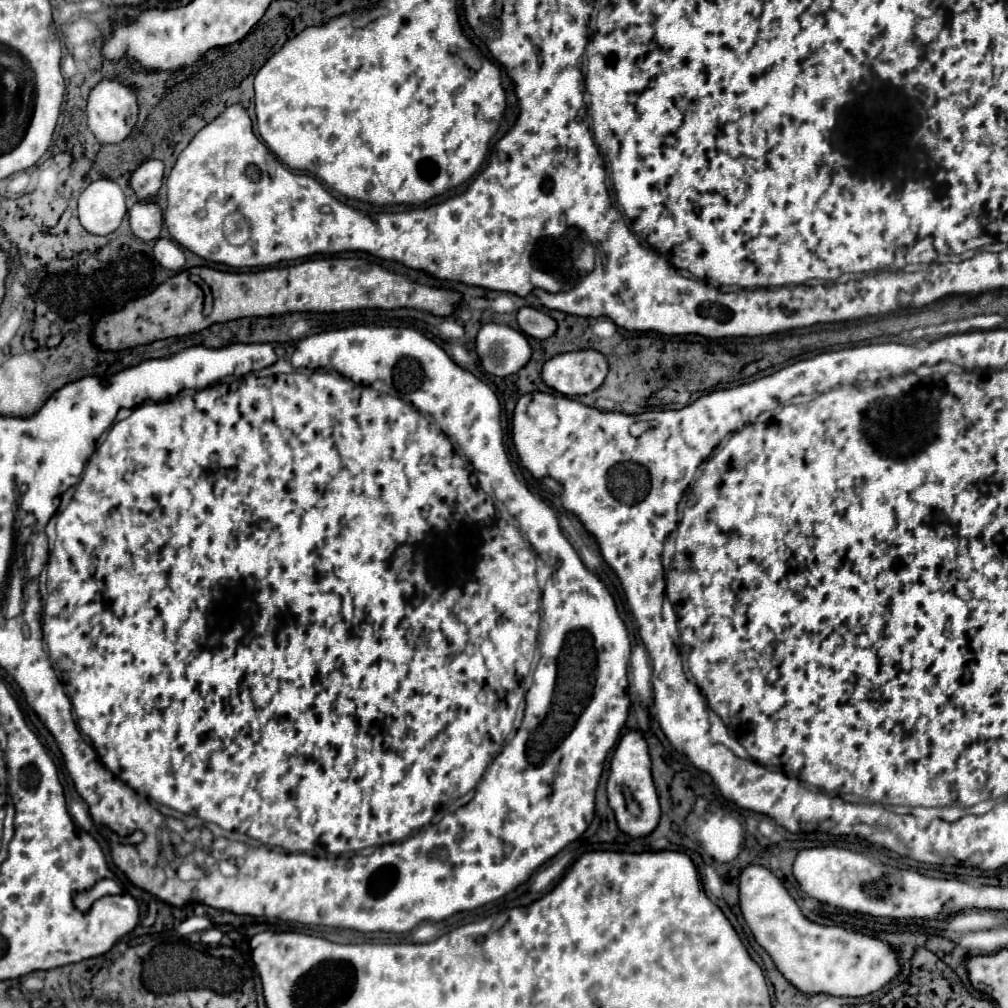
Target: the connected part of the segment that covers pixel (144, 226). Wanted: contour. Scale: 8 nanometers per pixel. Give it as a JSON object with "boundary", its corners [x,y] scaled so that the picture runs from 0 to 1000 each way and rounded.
{"boundary":[[[139,199],[129,209],[129,225],[141,239],[155,239],[161,227],[161,209],[151,199]]]}

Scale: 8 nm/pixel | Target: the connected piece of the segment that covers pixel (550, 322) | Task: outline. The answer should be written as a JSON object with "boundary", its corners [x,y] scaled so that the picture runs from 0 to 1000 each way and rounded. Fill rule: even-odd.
{"boundary":[[[518,305],[514,309],[514,322],[524,334],[528,334],[532,338],[544,336],[544,332],[550,332],[552,324],[554,324],[546,313],[542,313],[536,307],[530,307],[530,305]]]}

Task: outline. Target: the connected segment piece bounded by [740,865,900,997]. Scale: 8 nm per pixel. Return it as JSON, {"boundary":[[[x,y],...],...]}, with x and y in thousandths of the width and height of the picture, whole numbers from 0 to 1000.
{"boundary":[[[742,858],[734,868],[734,902],[750,934],[764,945],[774,965],[796,985],[857,989],[893,965],[891,945],[869,930],[802,914],[776,876],[760,860]]]}

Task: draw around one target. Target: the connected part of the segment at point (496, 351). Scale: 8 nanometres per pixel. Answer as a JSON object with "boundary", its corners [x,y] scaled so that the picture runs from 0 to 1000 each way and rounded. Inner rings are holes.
{"boundary":[[[482,320],[472,332],[472,350],[484,370],[502,374],[524,360],[528,346],[520,330],[514,330],[504,322]]]}

